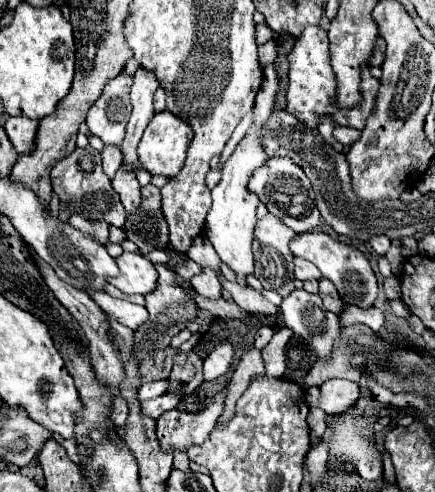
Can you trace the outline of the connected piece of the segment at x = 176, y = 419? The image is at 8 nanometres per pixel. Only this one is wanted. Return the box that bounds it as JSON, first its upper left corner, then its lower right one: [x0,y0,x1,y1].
[158,388,228,452]

